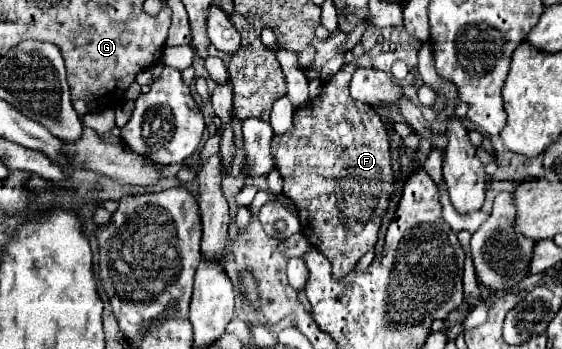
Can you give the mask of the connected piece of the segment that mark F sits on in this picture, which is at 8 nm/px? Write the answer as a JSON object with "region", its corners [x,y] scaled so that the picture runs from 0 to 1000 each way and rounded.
{"region":[[[616,178],[605,206],[577,241],[573,281],[527,315],[523,361],[509,384],[488,390],[480,413],[488,476],[505,510],[502,556],[527,590],[537,670],[559,716],[569,716],[569,728],[580,734],[598,802],[623,785],[633,751],[665,711],[701,521],[694,481],[694,407],[676,332],[658,298],[633,292],[619,269],[619,235],[633,195],[630,178]]]}

